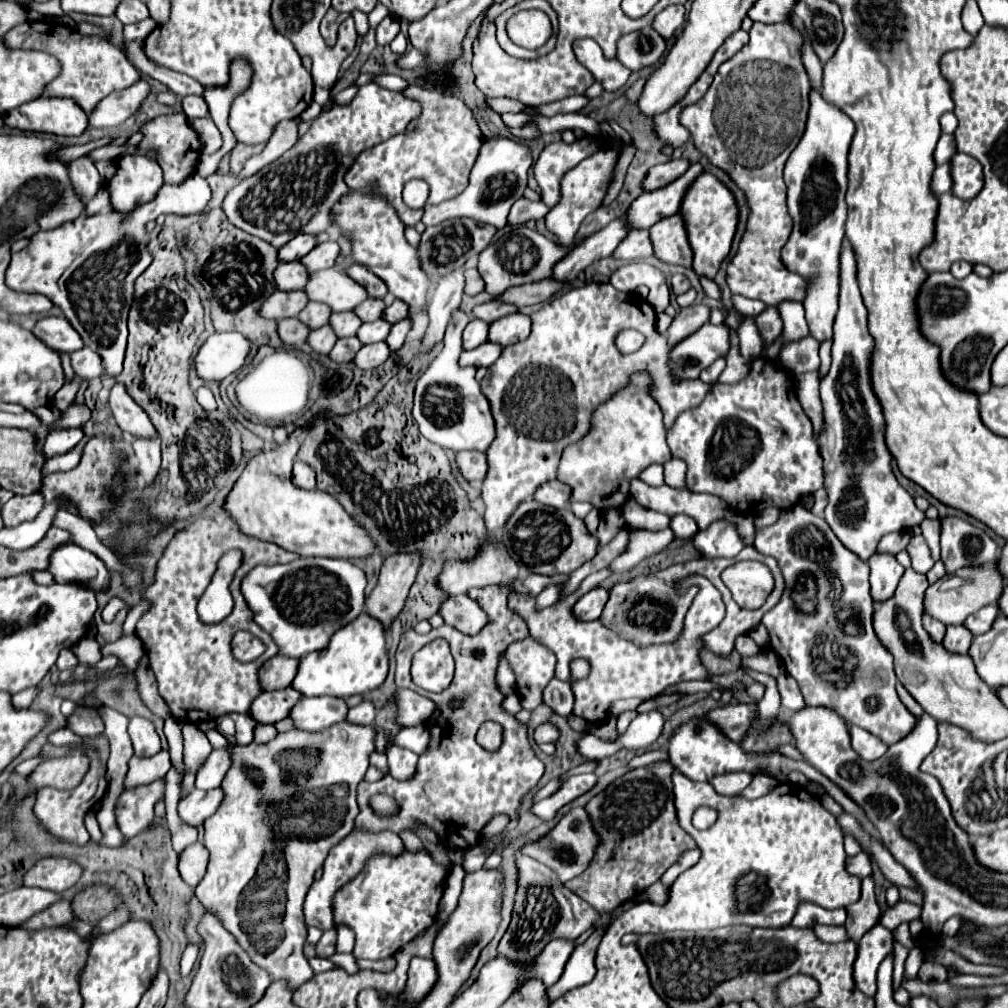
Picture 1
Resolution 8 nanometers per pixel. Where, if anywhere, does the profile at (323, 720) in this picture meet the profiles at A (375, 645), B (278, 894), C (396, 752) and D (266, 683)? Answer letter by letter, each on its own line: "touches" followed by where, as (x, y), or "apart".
A: touches (324, 696)
B: touches (319, 731)
C: apart
D: apart

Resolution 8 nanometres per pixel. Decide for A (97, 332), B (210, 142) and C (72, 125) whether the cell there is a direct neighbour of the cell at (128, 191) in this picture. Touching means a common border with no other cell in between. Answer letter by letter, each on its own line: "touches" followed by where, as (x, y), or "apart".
A: touches (139, 205)
B: apart
C: apart

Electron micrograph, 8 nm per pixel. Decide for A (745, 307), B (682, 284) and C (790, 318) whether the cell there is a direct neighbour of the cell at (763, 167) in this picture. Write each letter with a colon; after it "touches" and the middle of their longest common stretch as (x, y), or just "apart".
A: touches (751, 298)
B: apart
C: touches (789, 300)

